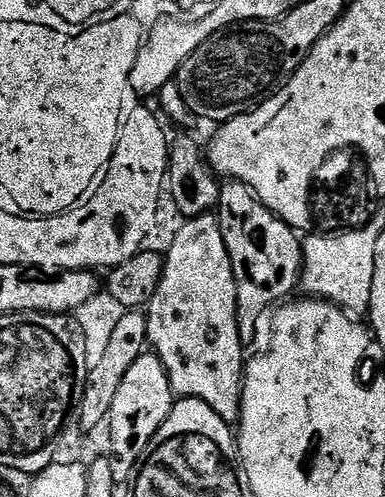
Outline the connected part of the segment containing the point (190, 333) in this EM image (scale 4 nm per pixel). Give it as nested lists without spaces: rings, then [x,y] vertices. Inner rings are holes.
[[[217,214],[201,215],[185,220],[172,247],[164,254],[165,263],[159,288],[145,312],[148,321],[148,343],[153,354],[164,365],[175,396],[199,399],[204,405],[212,405],[225,422],[237,424],[242,418],[242,376],[244,340],[238,328],[238,290],[232,261],[224,245]]]

